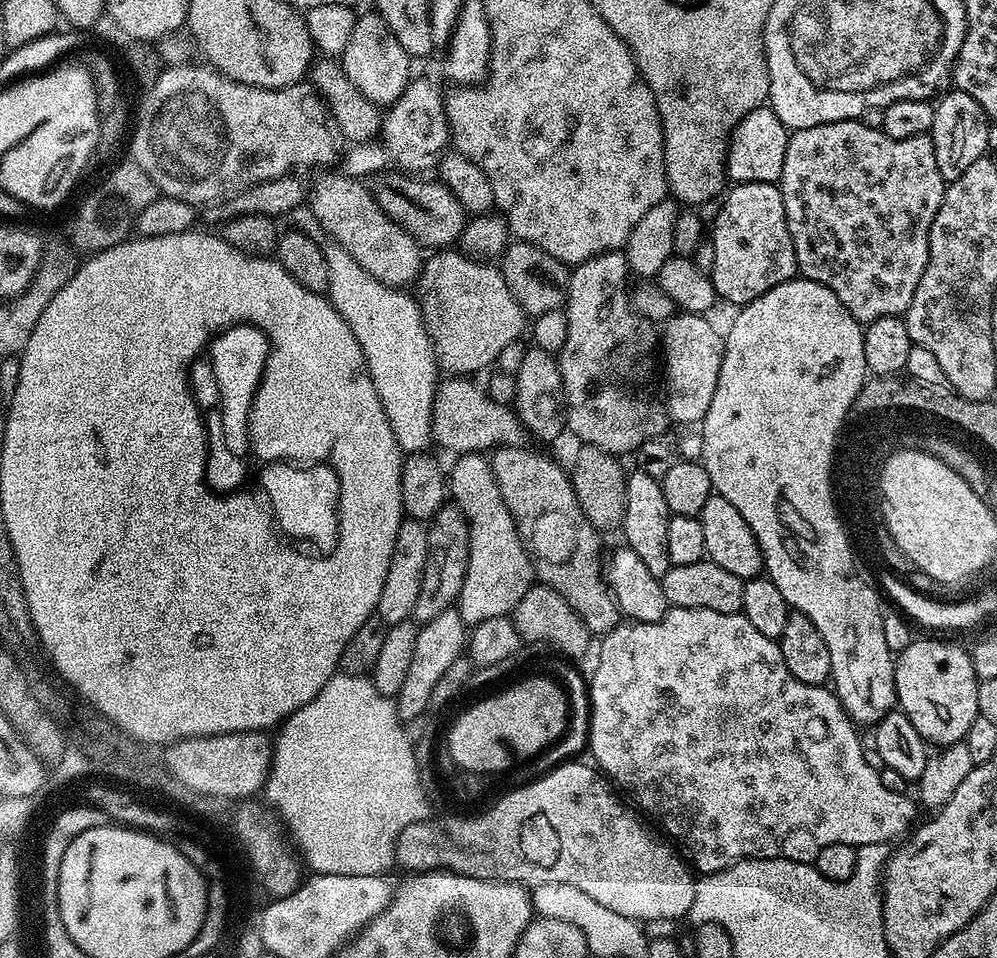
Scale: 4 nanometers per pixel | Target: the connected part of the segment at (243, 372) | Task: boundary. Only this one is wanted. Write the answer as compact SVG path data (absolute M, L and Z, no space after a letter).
M243 322L223 329L213 337L213 340L208 358L212 363L218 387L218 413L220 412L218 432L226 448L229 448L232 454L242 458L251 451L249 414L256 391L260 387L271 344L268 336L260 328Z

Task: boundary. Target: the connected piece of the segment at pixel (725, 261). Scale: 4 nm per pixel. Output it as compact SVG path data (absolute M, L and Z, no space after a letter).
M733 183L723 197L716 223L711 225L710 239L714 246L714 266L710 275L714 290L721 301L729 300L730 303L736 304L735 306L749 304L774 286L793 279L797 275L794 242L786 226L786 210L782 206L782 194L776 184Z

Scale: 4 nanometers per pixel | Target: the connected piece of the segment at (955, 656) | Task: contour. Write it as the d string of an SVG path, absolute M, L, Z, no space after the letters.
M913 639L906 650L895 657L896 702L899 711L914 722L914 730L922 734L929 745L947 746L959 744L970 726L980 715L978 710L978 686L972 657L956 644L944 640Z

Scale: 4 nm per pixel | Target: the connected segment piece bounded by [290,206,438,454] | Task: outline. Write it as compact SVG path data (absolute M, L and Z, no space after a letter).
M301 206L290 213L291 227L297 232L305 232L310 238L314 238L314 242L320 244L322 254L326 254L326 266L330 266L330 286L326 293L332 305L338 310L338 314L342 314L342 318L346 322L346 326L350 326L350 330L354 330L354 338L358 338L358 346L362 346L362 354L366 358L366 366L370 378L374 382L374 390L378 390L378 398L382 402L382 410L386 410L386 418L390 422L390 430L394 430L394 442L398 442L401 453L425 451L433 443L432 439L432 407L434 406L434 398L436 397L436 386L438 383L438 365L436 356L432 352L432 343L428 337L428 331L424 328L424 316L420 312L420 305L411 295L407 296L407 291L397 290L395 288L387 288L382 282L378 282L378 278L374 278L370 274L366 274L366 270L362 270L362 266L358 266L358 262L354 262L354 258L350 258L350 254L346 254L346 250L342 250L342 246L338 246L338 242L329 240L325 237L324 227L318 222L318 218L314 218L312 209L307 206Z

